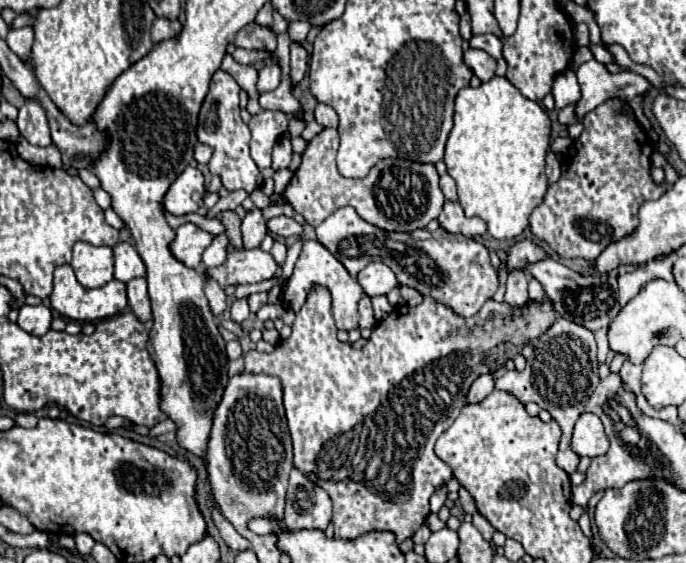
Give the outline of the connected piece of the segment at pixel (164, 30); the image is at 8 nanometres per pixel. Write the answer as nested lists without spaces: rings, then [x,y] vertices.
[[[156,18],[152,26],[152,42],[164,42],[170,38],[176,38],[182,30],[182,24],[178,20],[168,20],[168,18]]]

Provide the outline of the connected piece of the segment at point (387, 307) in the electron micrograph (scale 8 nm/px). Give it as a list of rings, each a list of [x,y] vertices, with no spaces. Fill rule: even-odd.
[[[385,295],[371,297],[374,316],[377,321],[382,321],[389,316],[394,308],[389,304]]]

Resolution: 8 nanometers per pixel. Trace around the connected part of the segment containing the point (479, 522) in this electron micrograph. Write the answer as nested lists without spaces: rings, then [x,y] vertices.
[[[476,512],[476,514],[472,516],[472,524],[478,528],[478,532],[480,532],[480,534],[482,534],[482,536],[484,536],[488,542],[492,540],[494,528],[492,528],[492,524],[490,524],[490,522],[488,522],[488,520],[486,520],[482,514],[478,514],[478,512]]]

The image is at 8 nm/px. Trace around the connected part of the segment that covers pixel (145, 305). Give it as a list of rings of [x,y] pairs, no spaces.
[[[132,278],[130,282],[126,282],[126,290],[128,290],[128,304],[130,304],[132,312],[142,322],[152,320],[150,298],[148,298],[148,290],[146,290],[146,278]]]

